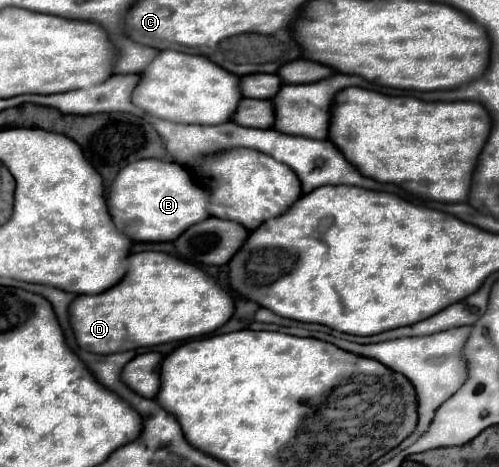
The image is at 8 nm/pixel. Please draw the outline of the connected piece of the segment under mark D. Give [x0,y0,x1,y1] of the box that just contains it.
[69,252,233,354]

